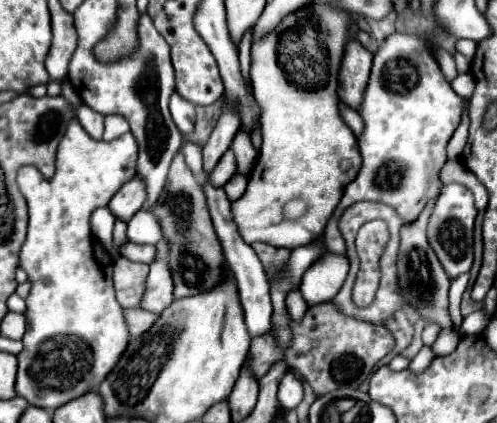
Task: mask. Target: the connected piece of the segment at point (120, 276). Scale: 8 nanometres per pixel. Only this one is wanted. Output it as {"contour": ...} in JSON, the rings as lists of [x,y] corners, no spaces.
{"contour":[[[121,256],[115,262],[115,294],[117,302],[123,308],[139,308],[143,294],[145,294],[145,282],[149,274],[149,264],[143,262],[131,262],[125,256]]]}

